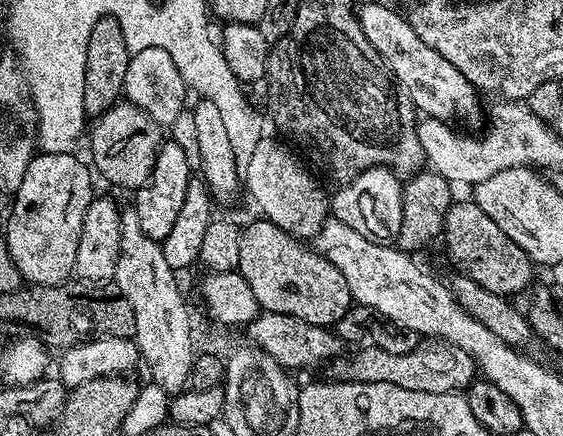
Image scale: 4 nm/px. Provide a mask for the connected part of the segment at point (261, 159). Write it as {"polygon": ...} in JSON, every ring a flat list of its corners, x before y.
{"polygon":[[260,135,256,149,245,166,245,186,261,208,266,219,273,222,288,235,298,239,312,239,329,214,327,194,317,186,312,176,300,162,277,139]]}

